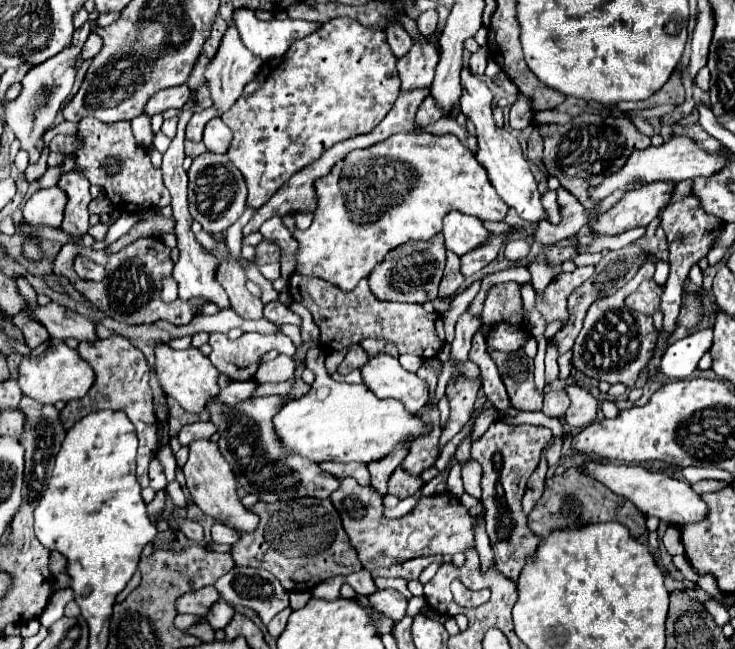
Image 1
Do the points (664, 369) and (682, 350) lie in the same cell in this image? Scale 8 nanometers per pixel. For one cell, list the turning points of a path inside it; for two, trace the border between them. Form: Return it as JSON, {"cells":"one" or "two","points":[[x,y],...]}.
{"cells":"one","points":[[676,360]]}

